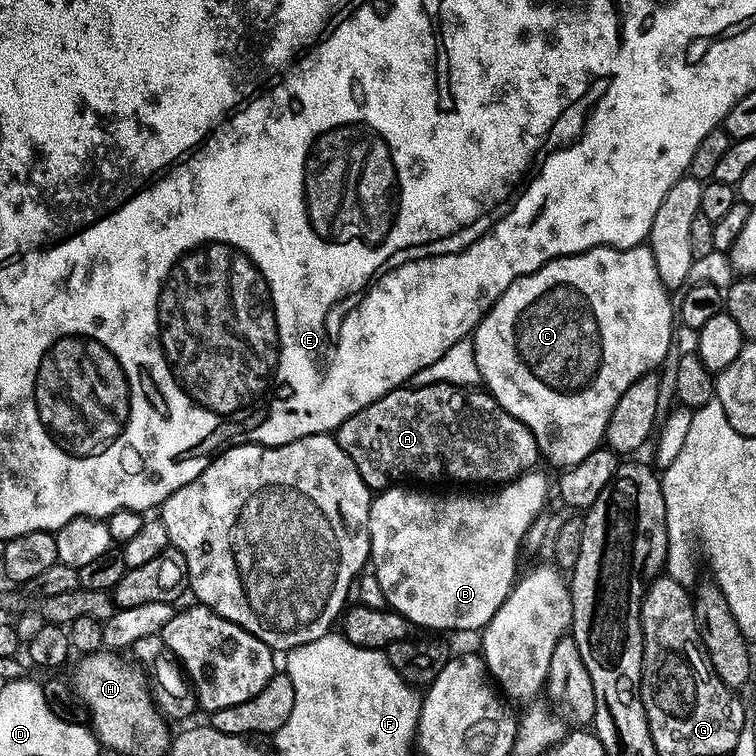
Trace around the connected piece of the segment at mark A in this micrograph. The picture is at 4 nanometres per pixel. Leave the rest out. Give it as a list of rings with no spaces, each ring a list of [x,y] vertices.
[[[454,384],[428,385],[421,389],[409,386],[399,388],[350,417],[342,427],[336,429],[334,438],[342,450],[346,450],[354,466],[358,466],[366,486],[376,494],[408,482],[404,480],[421,480],[424,484],[432,484],[447,476],[464,484],[503,486],[527,476],[542,460],[532,431],[518,422],[518,418],[511,416],[492,395],[475,387],[458,388]]]

